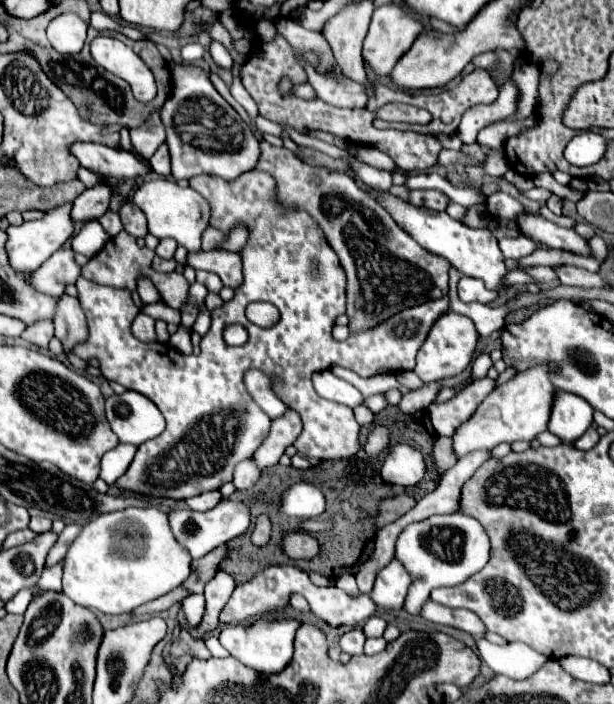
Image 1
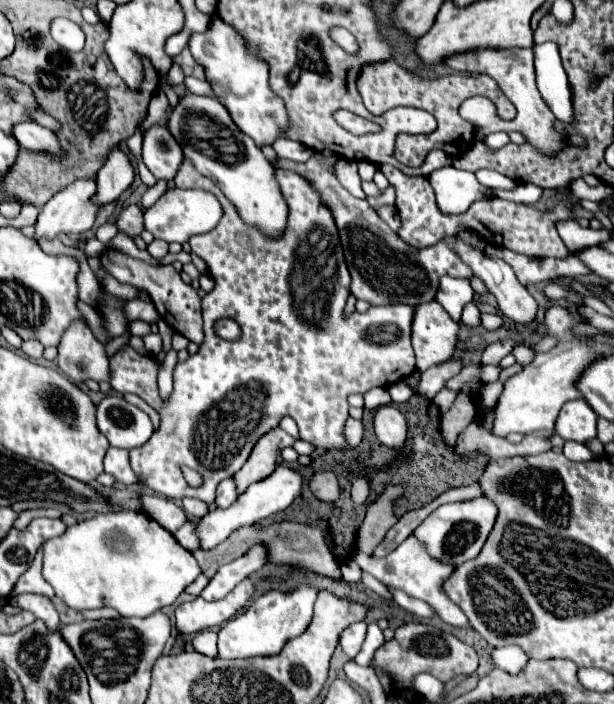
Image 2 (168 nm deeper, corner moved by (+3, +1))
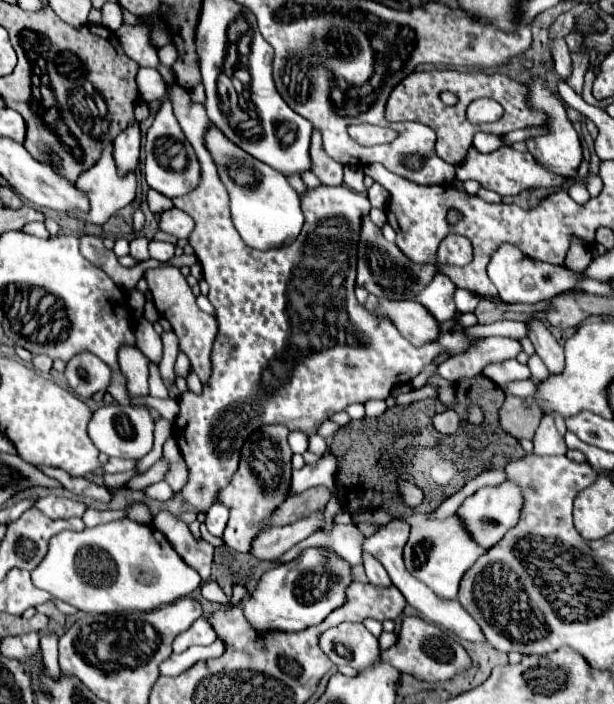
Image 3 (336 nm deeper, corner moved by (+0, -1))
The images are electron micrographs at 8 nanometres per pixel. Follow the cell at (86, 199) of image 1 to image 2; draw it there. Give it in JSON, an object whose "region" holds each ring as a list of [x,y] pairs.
{"region":[[[116,148],[108,156],[104,168],[100,168],[96,178],[96,194],[92,196],[94,204],[108,204],[114,202],[134,180],[134,168],[128,160],[128,156]]]}

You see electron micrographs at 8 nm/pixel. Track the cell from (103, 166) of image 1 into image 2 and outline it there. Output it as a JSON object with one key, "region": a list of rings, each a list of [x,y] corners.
{"region":[[[36,122],[16,124],[14,136],[18,138],[20,146],[26,148],[26,150],[46,152],[46,154],[52,154],[52,156],[64,156],[66,154],[66,150],[60,146],[56,134],[50,132],[48,128],[42,128]]]}

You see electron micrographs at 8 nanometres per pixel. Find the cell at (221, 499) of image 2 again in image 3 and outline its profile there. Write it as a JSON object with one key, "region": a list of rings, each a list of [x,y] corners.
{"region":[[[213,504],[213,506],[207,510],[207,518],[205,518],[207,530],[209,530],[213,536],[221,536],[223,530],[225,530],[227,518],[229,518],[227,508],[225,508],[225,506],[217,506],[217,504]]]}

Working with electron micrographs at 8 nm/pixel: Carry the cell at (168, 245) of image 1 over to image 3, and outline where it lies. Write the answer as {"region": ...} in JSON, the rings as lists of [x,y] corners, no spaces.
{"region":[[[149,242],[149,252],[151,252],[151,258],[153,260],[159,260],[159,262],[169,262],[173,258],[173,252],[175,252],[175,246],[169,244],[169,242]]]}

